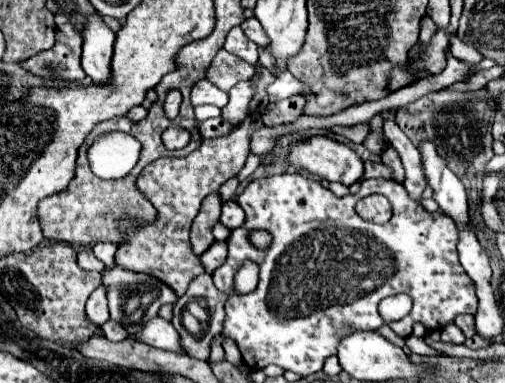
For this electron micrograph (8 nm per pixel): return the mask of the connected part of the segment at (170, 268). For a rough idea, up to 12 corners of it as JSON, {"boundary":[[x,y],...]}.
{"boundary":[[248,115],[182,159],[144,167],[136,185],[158,215],[118,223],[116,265],[182,297],[200,273],[188,241],[202,199],[240,173]]}

